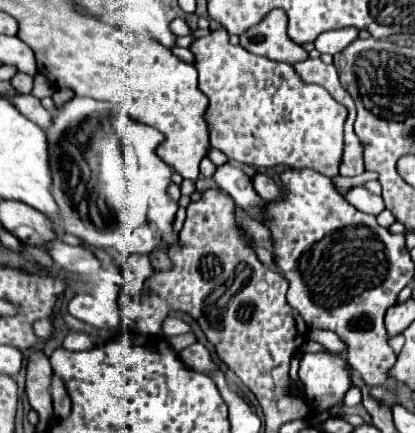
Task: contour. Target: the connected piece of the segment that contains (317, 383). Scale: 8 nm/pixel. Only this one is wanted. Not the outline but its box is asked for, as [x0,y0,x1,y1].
[299,351,353,409]

